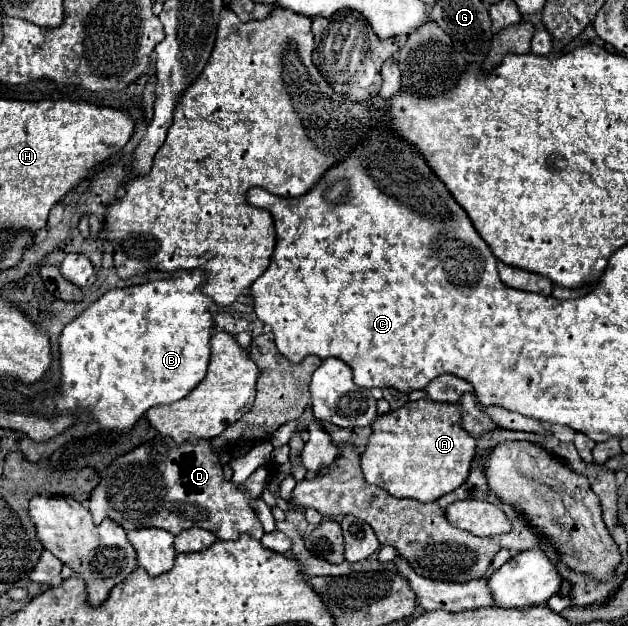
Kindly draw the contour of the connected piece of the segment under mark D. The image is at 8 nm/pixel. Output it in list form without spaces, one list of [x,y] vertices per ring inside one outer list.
[[[157,436],[135,450],[123,454],[117,458],[103,474],[99,486],[93,490],[89,498],[89,512],[93,514],[93,520],[99,524],[103,518],[115,520],[125,530],[137,530],[137,528],[165,528],[171,534],[177,534],[181,530],[199,526],[203,530],[215,532],[219,540],[237,540],[241,534],[251,534],[253,538],[261,540],[263,526],[249,506],[249,500],[259,498],[261,492],[267,486],[269,474],[273,470],[273,464],[259,466],[245,482],[243,486],[237,486],[233,480],[223,478],[223,466],[219,456],[215,454],[211,440],[199,440],[195,444],[183,442],[177,444],[169,436]]]

